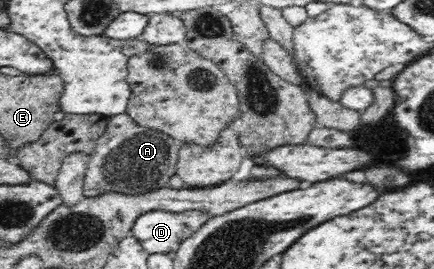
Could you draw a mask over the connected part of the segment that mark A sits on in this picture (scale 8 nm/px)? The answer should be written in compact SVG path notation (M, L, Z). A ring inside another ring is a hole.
M127 113L111 116L107 119L107 129L96 139L93 154L87 159L84 197L97 197L105 192L143 195L167 187L170 177L176 173L181 147L182 141L137 125Z

